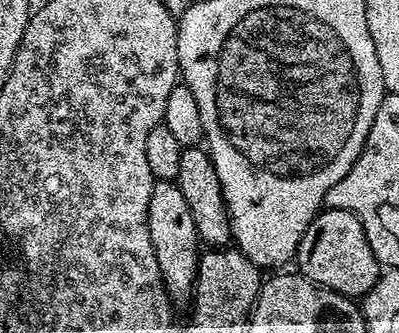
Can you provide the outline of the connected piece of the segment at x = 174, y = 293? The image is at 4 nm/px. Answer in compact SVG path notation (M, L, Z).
M175 181L153 182L148 206L148 228L150 241L154 245L154 257L158 257L168 296L173 304L187 304L196 290L196 270L200 264L202 244L190 213L190 205L186 205L186 197L182 197L182 189Z

